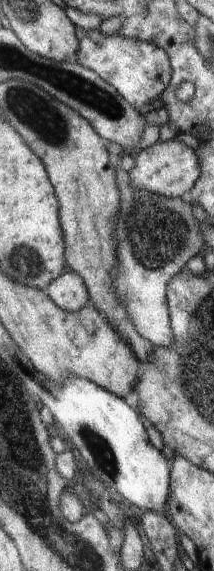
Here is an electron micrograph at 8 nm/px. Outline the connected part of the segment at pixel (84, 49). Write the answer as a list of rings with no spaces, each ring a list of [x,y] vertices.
[[[122,33],[104,35],[102,45],[94,43],[86,36],[80,41],[80,53],[76,53],[76,63],[94,71],[102,81],[116,89],[128,105],[138,112],[144,105],[155,104],[168,87],[172,66],[164,49],[148,41],[134,41],[122,37]]]

